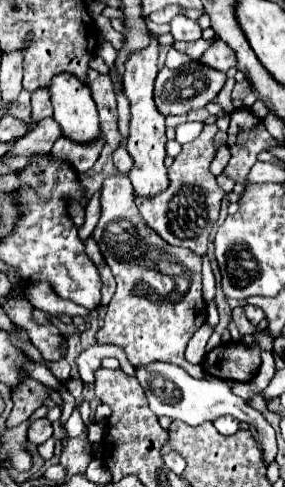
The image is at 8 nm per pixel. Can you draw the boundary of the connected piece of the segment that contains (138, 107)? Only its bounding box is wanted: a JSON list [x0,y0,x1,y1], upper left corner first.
[124,38,168,196]

